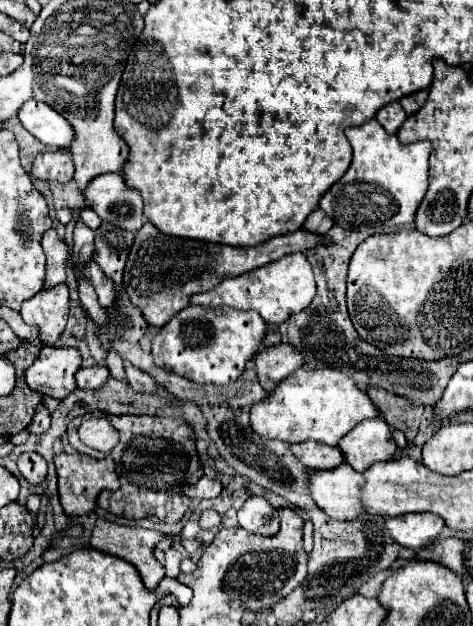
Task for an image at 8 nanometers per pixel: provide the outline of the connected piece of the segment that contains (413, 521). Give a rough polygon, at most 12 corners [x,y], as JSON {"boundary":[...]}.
{"boundary":[[403,514],[387,518],[395,542],[417,550],[441,534],[441,516]]}

